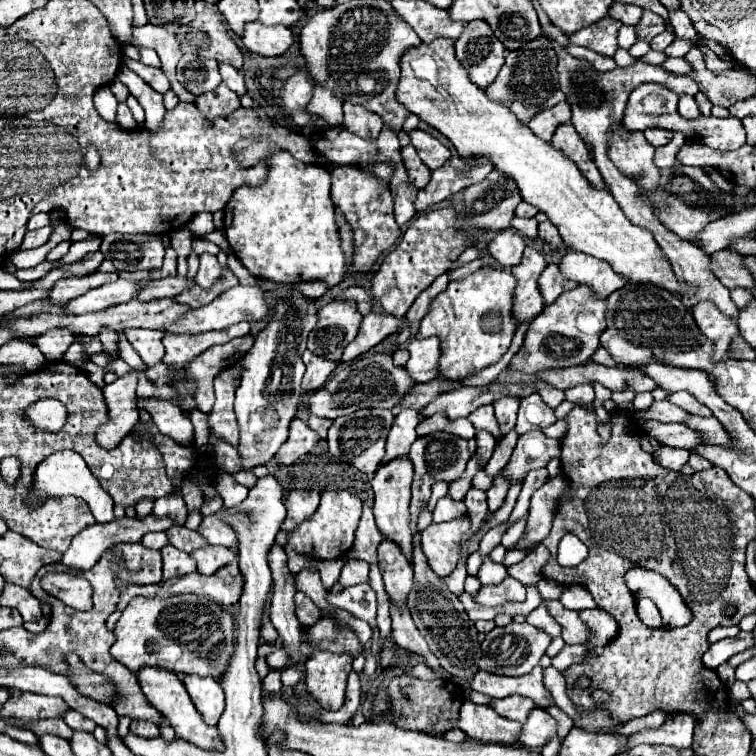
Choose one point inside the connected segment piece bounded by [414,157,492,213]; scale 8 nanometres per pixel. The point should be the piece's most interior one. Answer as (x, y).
(458, 173)

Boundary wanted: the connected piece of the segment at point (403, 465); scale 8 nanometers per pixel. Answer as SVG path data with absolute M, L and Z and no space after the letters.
M408 457L394 459L382 465L372 479L374 489L374 517L380 533L394 541L404 557L412 563L414 561L414 545L412 545L412 529L410 529L410 485L412 485L412 463Z

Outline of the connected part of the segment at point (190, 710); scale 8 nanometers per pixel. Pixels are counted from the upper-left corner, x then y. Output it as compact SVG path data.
M144 667L138 671L138 683L146 695L146 699L164 715L164 719L170 723L170 727L176 731L176 737L192 743L200 749L220 749L220 735L216 727L210 727L202 721L198 715L196 707L190 701L190 695L184 687L184 683L176 677L176 673L164 671L164 669L154 669L154 667Z

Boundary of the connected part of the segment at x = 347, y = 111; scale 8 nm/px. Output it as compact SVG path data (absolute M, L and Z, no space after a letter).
M344 103L344 127L348 127L348 131L366 137L366 139L376 139L380 129L382 129L382 119L380 115L368 111L366 107L354 105L354 103Z

